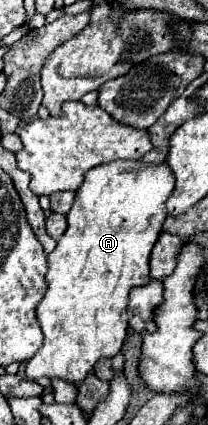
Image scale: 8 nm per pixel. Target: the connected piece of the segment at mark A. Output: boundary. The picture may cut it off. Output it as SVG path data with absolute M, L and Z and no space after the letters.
M116 160L116 162L108 162L108 164L102 164L102 166L96 166L92 170L88 170L84 174L84 182L82 186L76 190L76 198L74 198L74 204L72 208L68 210L66 214L66 220L68 220L68 228L66 232L62 234L62 238L56 242L56 248L54 252L48 256L48 290L46 290L46 298L40 302L38 306L38 322L40 322L40 328L42 328L42 334L44 334L44 342L42 342L42 348L32 356L32 360L26 364L26 376L28 380L36 380L38 376L48 376L48 378L62 378L66 382L84 382L86 374L94 370L94 364L100 360L100 358L112 358L120 352L122 344L124 344L124 338L127 336L128 322L131 318L131 314L127 311L128 304L128 292L136 286L146 286L150 276L148 276L148 260L150 260L150 252L154 248L154 242L158 240L158 236L162 234L162 222L166 218L166 200L170 198L174 190L174 174L168 166L168 162L160 162L160 164L146 164L146 162L134 162L134 160Z

